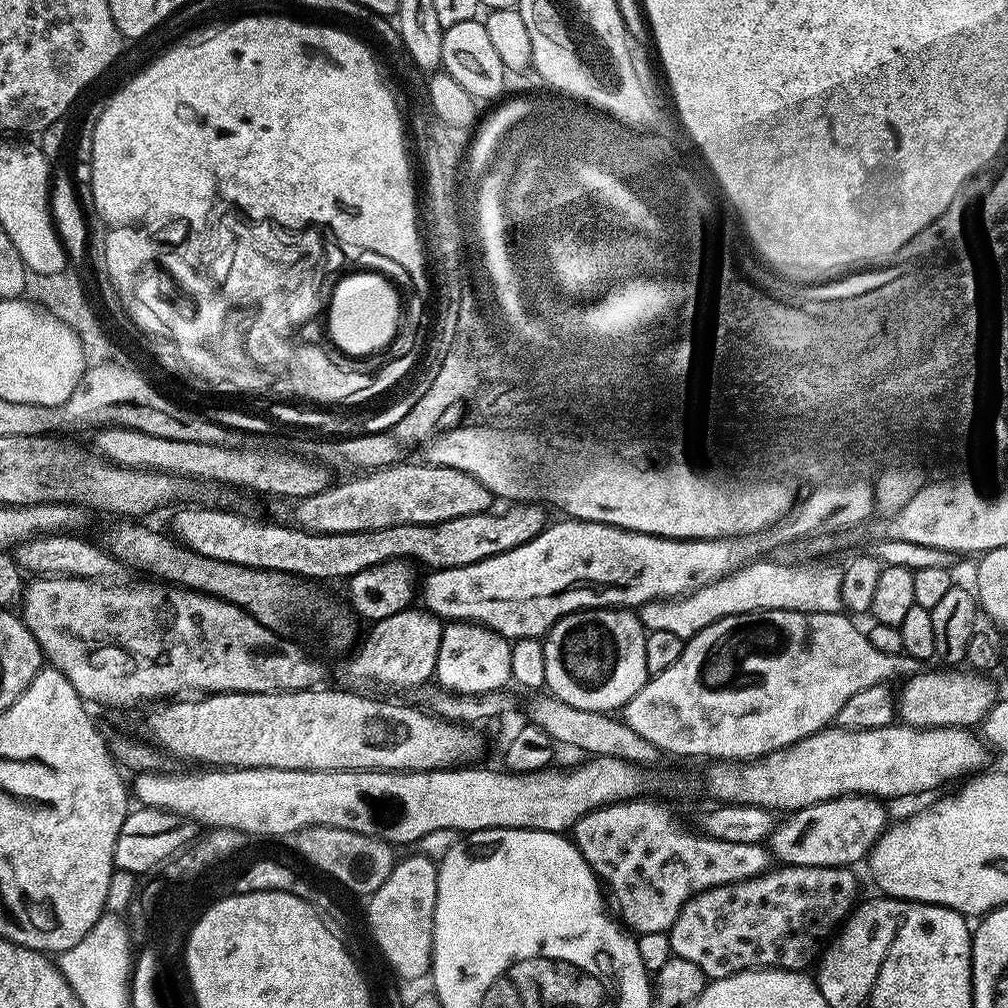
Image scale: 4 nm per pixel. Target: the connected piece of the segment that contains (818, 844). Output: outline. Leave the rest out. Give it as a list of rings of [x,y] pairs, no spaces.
[[[843,796],[787,813],[766,840],[781,865],[846,868],[863,861],[890,823],[885,801],[874,796]]]

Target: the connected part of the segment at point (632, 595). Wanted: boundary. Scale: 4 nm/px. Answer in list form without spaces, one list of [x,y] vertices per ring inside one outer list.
[[[564,518],[561,521],[545,528],[530,542],[514,546],[514,550],[506,550],[482,562],[433,571],[432,577],[422,584],[423,607],[444,622],[471,622],[492,628],[509,642],[531,636],[540,638],[571,612],[584,612],[587,608],[636,610],[652,600],[686,596],[720,577],[731,575],[745,563],[744,555],[748,552],[744,545],[747,543],[736,538],[667,540],[589,520]]]

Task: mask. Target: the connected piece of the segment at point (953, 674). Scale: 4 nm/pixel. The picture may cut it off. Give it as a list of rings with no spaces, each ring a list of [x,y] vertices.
[[[960,670],[923,671],[907,677],[904,696],[898,700],[898,716],[912,728],[970,728],[983,725],[986,714],[998,703],[991,679],[976,674],[963,676]]]

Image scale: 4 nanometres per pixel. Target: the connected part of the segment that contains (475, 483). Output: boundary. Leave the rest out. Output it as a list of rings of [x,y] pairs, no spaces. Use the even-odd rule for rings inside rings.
[[[410,463],[372,470],[359,475],[358,480],[297,499],[295,523],[309,532],[365,532],[394,524],[442,524],[493,507],[494,495],[478,477],[458,469]]]

